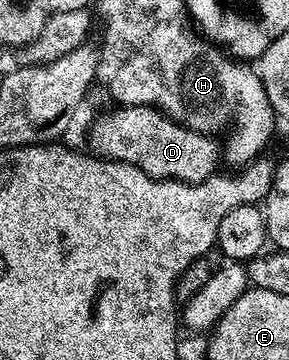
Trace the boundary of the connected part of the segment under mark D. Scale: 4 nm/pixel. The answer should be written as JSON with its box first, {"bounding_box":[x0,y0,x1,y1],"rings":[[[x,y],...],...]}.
{"bounding_box":[88,106,218,182],"rings":[[[121,106],[113,109],[117,110],[109,110],[106,114],[99,115],[89,130],[88,149],[96,157],[108,158],[110,162],[126,162],[139,168],[147,176],[163,178],[171,182],[202,182],[212,178],[218,169],[217,148],[210,135],[188,130],[151,106]]]}

